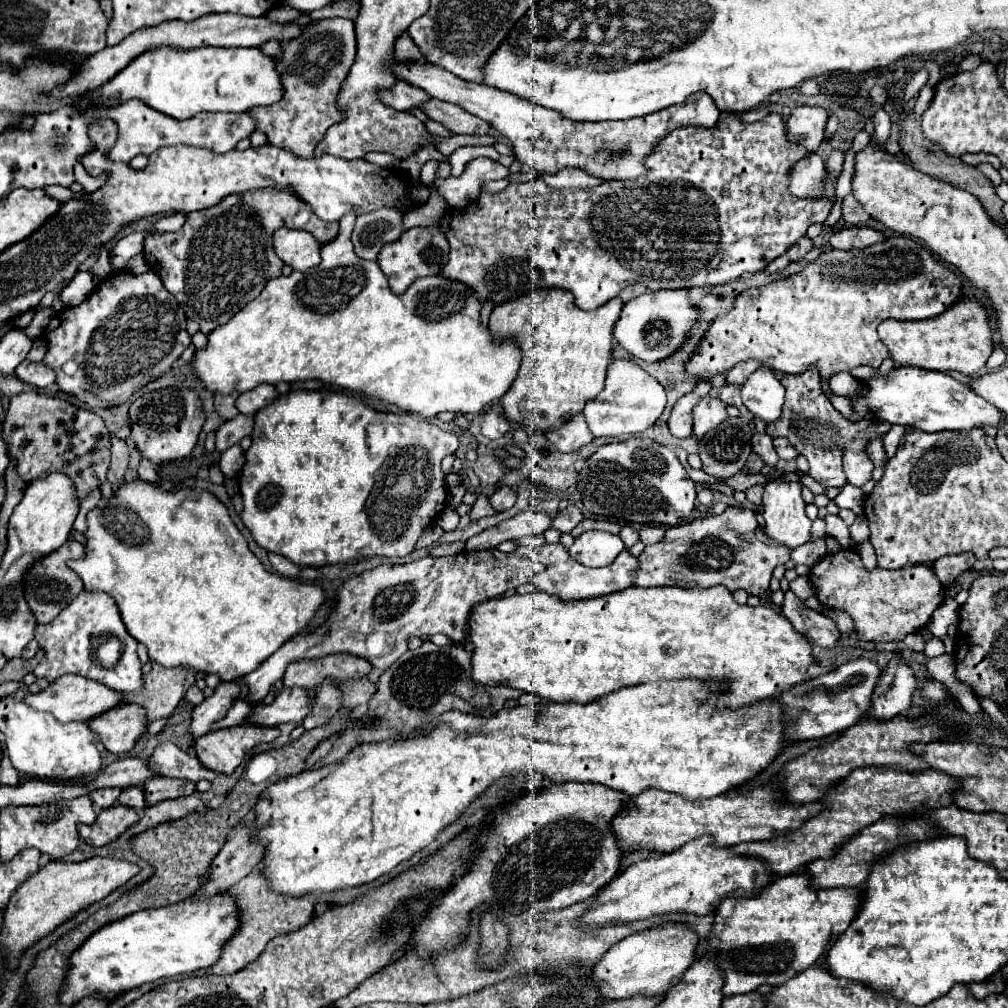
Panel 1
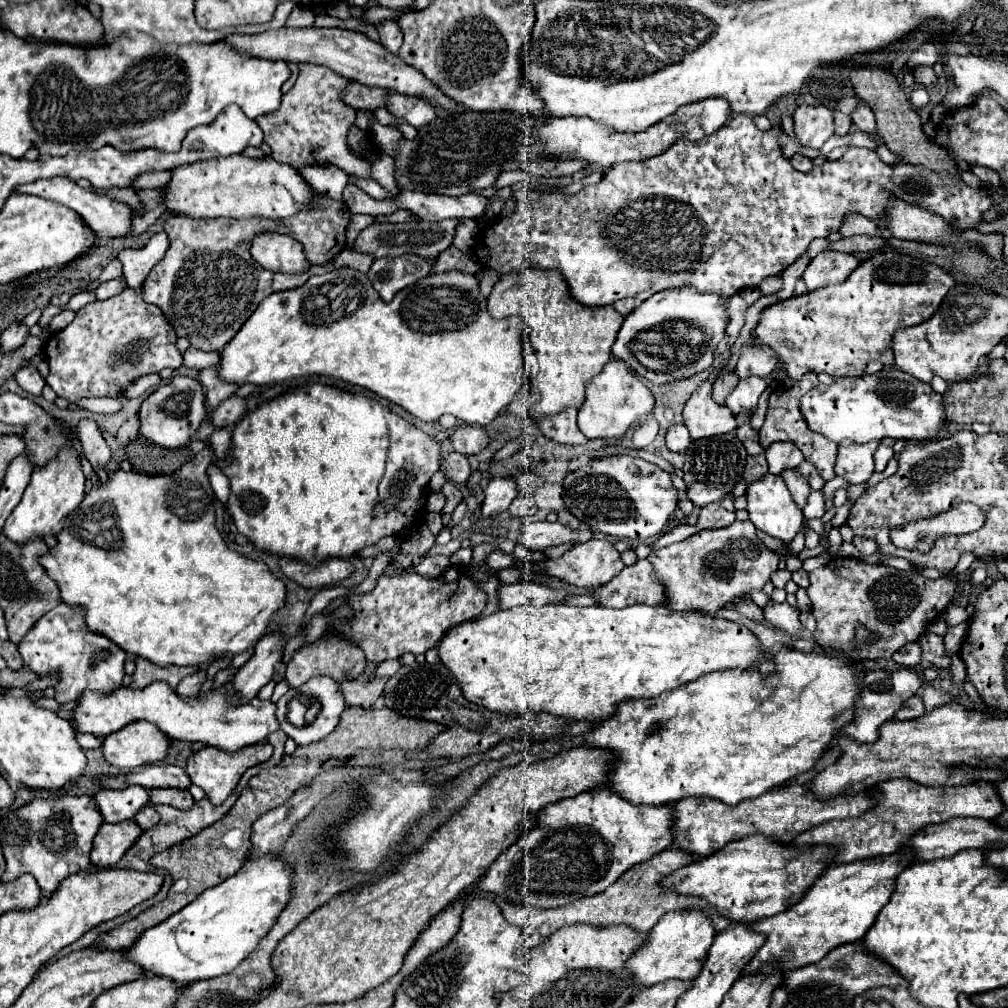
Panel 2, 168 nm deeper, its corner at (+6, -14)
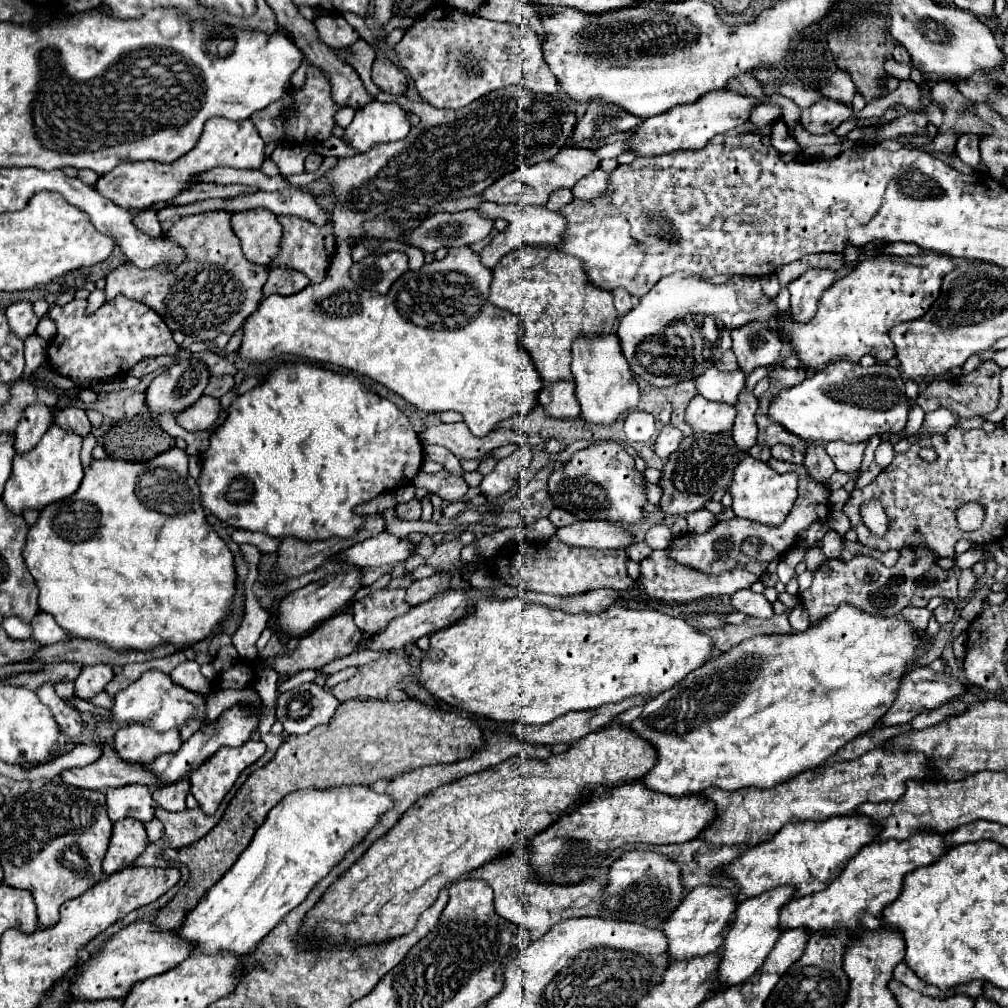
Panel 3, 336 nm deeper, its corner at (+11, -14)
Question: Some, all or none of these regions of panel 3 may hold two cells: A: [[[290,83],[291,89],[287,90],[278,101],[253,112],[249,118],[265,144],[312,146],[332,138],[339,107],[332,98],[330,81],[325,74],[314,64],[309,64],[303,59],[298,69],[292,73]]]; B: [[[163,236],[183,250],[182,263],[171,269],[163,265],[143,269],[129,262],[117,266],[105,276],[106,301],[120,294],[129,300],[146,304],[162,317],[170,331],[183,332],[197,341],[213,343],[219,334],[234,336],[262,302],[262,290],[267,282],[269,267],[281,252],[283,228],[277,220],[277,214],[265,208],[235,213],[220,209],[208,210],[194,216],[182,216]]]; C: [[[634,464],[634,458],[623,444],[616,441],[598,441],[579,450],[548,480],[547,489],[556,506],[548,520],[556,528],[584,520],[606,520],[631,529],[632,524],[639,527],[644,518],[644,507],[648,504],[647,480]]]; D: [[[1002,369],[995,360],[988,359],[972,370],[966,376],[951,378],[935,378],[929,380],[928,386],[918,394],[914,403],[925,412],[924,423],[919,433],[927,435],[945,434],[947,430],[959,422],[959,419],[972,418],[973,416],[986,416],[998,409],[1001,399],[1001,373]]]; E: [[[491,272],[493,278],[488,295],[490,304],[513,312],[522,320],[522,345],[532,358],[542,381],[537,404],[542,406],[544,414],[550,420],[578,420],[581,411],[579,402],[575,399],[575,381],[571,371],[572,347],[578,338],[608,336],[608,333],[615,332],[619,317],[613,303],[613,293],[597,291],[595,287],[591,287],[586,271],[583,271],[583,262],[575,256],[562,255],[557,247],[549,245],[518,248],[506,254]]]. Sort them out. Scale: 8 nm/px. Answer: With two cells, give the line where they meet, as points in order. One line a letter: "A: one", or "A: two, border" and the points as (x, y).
A: two, border (309, 64), (304, 74), (303, 83), (298, 87), (291, 87)
B: two, border (233, 213), (231, 227), (239, 240), (241, 252), (253, 263), (268, 268)
C: two, border (556, 507), (562, 507), (577, 520)
D: two, border (926, 414), (939, 408), (947, 408), (958, 419)
E: two, border (572, 381), (562, 380), (542, 389)

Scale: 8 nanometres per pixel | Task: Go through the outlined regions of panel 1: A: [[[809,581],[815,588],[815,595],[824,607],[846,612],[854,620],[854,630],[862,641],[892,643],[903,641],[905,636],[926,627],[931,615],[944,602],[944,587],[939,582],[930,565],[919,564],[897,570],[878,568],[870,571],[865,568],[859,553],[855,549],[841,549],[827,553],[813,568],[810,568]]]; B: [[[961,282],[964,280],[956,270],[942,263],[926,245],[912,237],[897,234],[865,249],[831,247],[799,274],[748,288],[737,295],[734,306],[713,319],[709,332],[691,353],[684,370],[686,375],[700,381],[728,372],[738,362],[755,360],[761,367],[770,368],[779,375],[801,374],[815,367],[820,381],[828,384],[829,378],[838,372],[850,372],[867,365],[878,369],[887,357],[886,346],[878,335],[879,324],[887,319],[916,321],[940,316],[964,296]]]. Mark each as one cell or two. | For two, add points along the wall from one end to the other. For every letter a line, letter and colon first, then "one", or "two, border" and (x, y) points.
A: one
B: one

